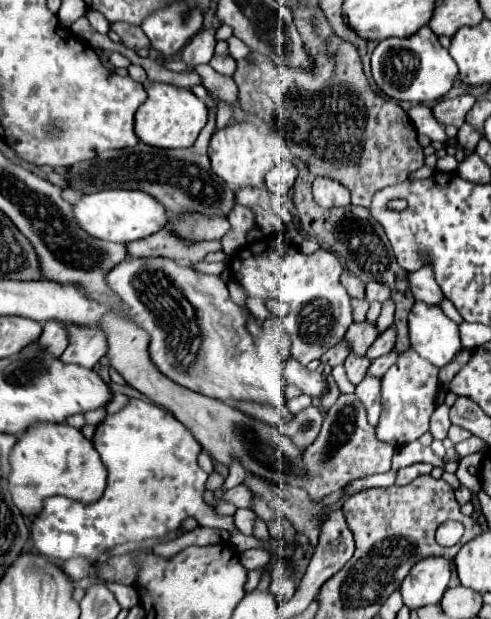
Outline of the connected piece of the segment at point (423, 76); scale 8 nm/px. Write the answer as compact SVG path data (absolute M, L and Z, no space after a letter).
M422 27L410 37L388 37L380 41L372 53L372 75L376 85L388 97L396 101L426 103L444 97L452 89L458 67L448 51L438 43L438 37L428 27Z

